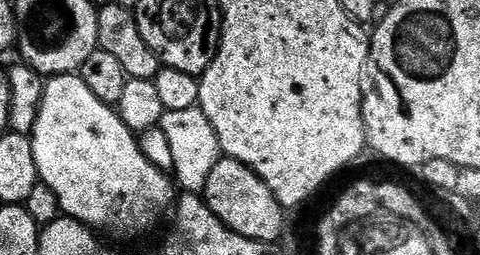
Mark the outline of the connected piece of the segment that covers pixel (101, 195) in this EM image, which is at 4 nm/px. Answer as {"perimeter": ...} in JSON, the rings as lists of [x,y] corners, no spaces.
{"perimeter":[[[77,73],[53,75],[53,77],[43,85],[42,99],[40,100],[39,108],[36,112],[34,126],[30,129],[28,137],[30,139],[30,151],[34,157],[34,167],[38,173],[39,183],[50,189],[51,196],[58,202],[59,211],[61,211],[69,221],[76,222],[83,228],[89,228],[99,235],[111,234],[114,238],[134,238],[137,234],[144,233],[145,230],[157,220],[158,213],[170,202],[171,183],[168,181],[168,178],[168,183],[166,183],[165,176],[158,174],[157,168],[154,167],[157,165],[142,153],[135,135],[122,125],[117,113],[115,113],[107,103],[100,101],[99,98],[92,96],[92,94],[88,92],[88,88],[82,82],[82,79],[78,77]]]}

